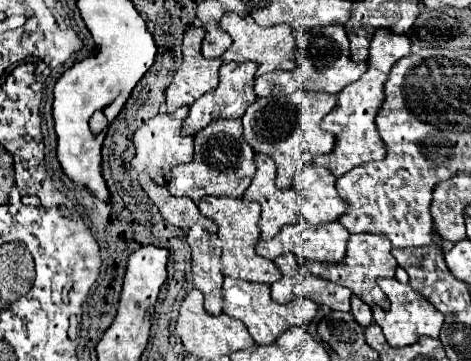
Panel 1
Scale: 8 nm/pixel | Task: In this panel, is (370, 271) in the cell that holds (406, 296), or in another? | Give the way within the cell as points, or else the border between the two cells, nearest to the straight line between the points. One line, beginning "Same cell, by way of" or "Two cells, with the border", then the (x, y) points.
Two cells, with the border (371, 308), (378, 306), (383, 310), (389, 309), (388, 298), (386, 294), (383, 294), (377, 280), (379, 278), (395, 278)

